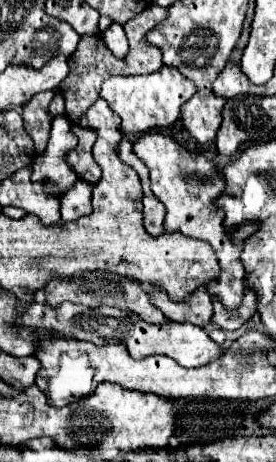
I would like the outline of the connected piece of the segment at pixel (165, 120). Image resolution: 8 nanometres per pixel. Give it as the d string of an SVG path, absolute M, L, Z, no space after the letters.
M163 66L161 70L141 76L113 76L103 84L101 98L119 114L119 130L125 136L141 136L153 130L169 128L177 118L181 104L185 104L195 94L195 84L187 80L177 68Z

